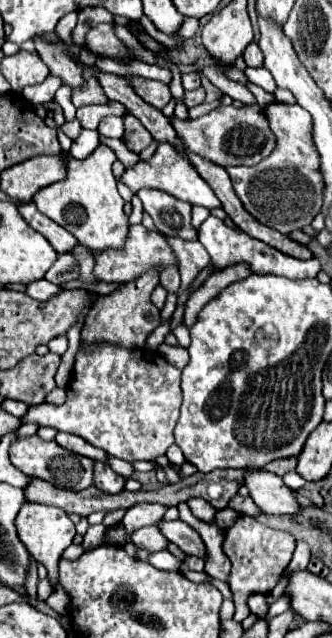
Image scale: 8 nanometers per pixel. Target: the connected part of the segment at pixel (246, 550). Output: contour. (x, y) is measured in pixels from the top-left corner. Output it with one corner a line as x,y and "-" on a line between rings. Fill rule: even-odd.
239,515
235,519
235,523
225,529
223,533
223,551
225,555
231,559
231,573
227,579
227,585
233,593
233,601
235,601
235,621
243,621
249,615
249,605
247,599
253,593
271,593
271,589
279,583
281,579
281,571
287,569
293,551
295,551
295,539
293,535
279,531
279,529
271,529
263,523
259,523
253,517
247,515

